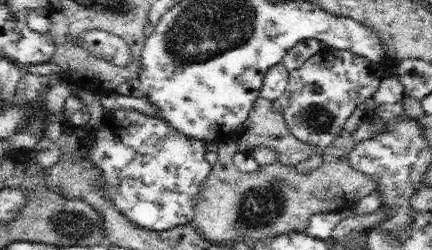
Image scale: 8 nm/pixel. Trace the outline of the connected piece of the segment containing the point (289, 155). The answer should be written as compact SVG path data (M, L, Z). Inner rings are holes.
M259 95L258 98L254 100L254 106L252 106L248 118L244 121L245 124L241 132L236 136L236 139L233 140L242 151L250 152L256 147L272 147L274 151L276 151L277 160L282 164L295 167L299 162L308 160L315 151L319 150L314 145L298 140L290 133L285 118L283 117L283 107L278 99L268 100L262 95Z

